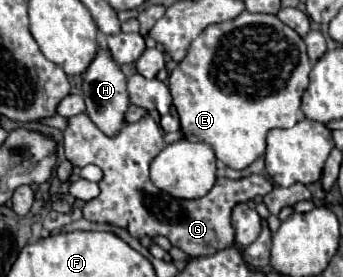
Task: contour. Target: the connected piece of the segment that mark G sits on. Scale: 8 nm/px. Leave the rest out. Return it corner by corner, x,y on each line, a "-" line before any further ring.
79,113
79,115
67,119
63,147
65,147
65,157
75,167
83,167
87,163
93,163
93,165
101,167
101,171
103,171
103,179
99,181
99,189
101,189
99,197
87,201
83,205
83,217
85,219
95,221
95,223
111,223
111,225
123,227
137,239
141,239
143,235
149,235
149,237
163,235
171,241
171,245
181,247
191,257
207,257
207,255
213,255
213,253
223,251
227,247
239,247
239,245
235,245
235,229
231,225
233,207
237,203
247,203
257,195
265,195
273,189
273,183
267,177
249,175
249,177
243,177
243,179
237,179
237,181
227,179
227,177
219,177
217,183
213,185
213,189
205,197
199,197
199,199
175,199
169,193
159,191
149,179
149,163
165,147
165,141
163,141
163,129
159,127
159,123
153,121
151,115
141,117
137,123
123,125
117,135
109,137
89,119
87,113

